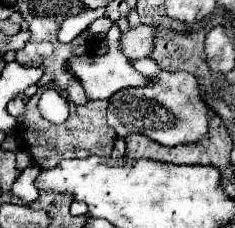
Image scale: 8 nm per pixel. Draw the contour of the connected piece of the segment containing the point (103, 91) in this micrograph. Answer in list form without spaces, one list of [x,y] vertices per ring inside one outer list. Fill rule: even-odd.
[[[113,23],[109,33],[107,33],[107,37],[105,37],[107,43],[109,43],[109,53],[107,55],[103,55],[103,57],[99,57],[99,55],[79,55],[79,57],[71,57],[65,63],[65,69],[79,79],[79,83],[83,85],[83,89],[85,89],[89,99],[109,99],[115,91],[121,91],[125,87],[143,87],[143,85],[149,83],[149,79],[143,77],[141,73],[137,73],[131,67],[129,59],[119,51],[119,47],[117,47],[119,35],[121,35],[121,31]]]

